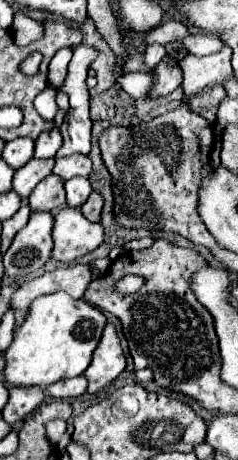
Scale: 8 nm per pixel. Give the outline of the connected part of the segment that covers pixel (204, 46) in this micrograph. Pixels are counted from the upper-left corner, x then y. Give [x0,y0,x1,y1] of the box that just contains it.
[186,34,222,56]

